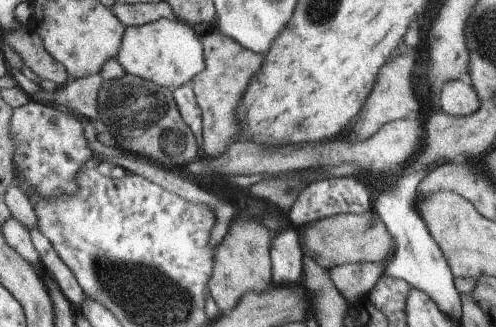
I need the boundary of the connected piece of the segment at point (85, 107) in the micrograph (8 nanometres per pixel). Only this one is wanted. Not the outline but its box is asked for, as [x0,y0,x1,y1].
[31,73,104,119]

